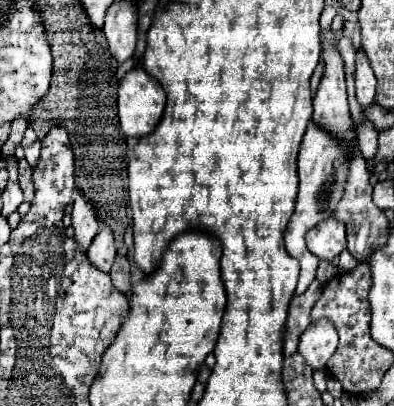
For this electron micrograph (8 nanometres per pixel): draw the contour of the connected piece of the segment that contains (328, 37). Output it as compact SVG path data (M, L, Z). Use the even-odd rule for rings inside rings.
M333 29L321 31L321 41L323 41L321 59L325 63L325 71L323 71L319 89L313 99L313 109L315 109L313 121L319 123L321 127L329 129L331 133L335 133L339 139L351 141L353 139L353 123L351 123L351 115L349 115L349 103L347 103L347 91L345 91L345 71L343 71L343 57L339 53L339 41L337 41Z

